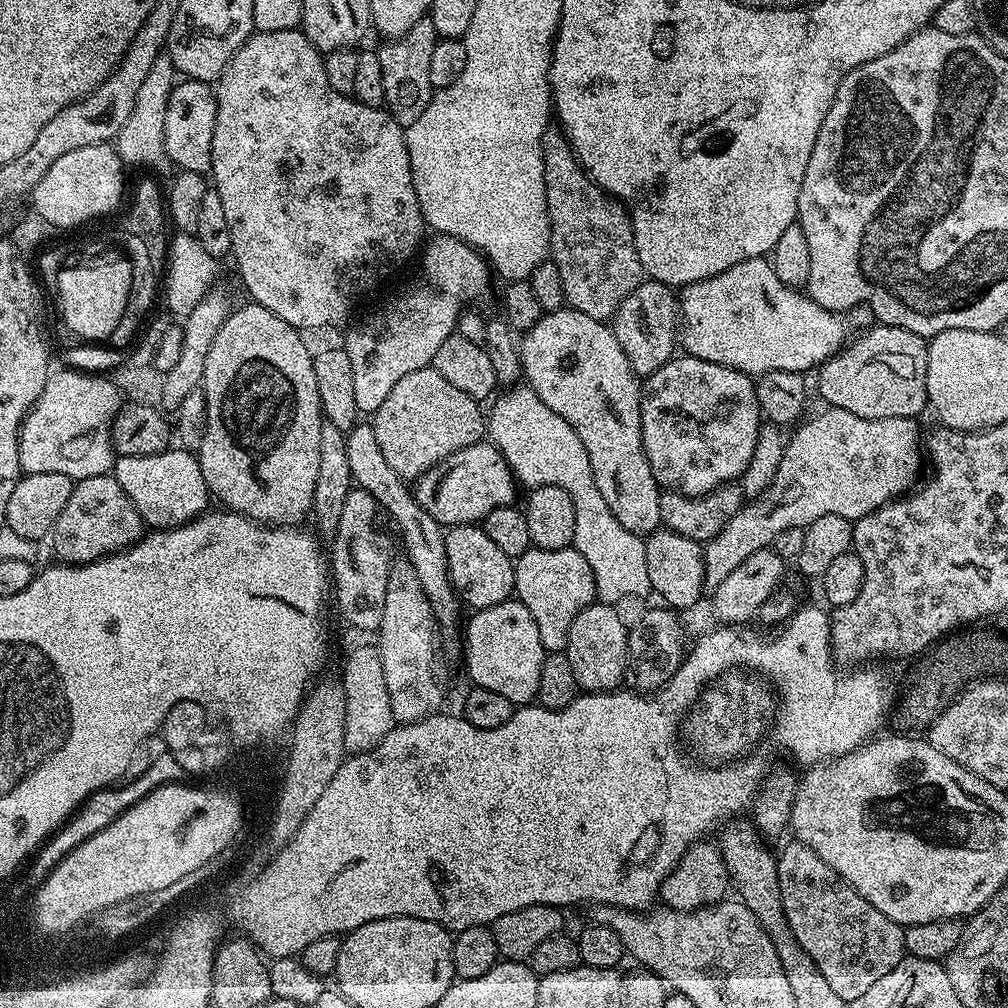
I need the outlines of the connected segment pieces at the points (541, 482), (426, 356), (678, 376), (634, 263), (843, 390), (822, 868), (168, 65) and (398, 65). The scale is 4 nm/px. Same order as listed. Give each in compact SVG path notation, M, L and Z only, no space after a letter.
M517 385L506 391L494 404L491 412L486 416L486 434L489 441L502 454L505 462L510 466L512 474L519 485L526 485L527 489L541 488L542 486L558 486L570 494L570 502L574 502L574 538L572 544L590 562L590 570L594 570L594 586L596 600L601 604L619 605L619 600L628 600L631 596L649 595L650 574L646 574L646 546L645 537L630 534L614 514L610 514L610 506L606 506L606 498L598 486L594 486L594 470L590 470L590 458L574 428L564 418L550 410L548 406L531 388Z
M436 234L431 238L433 240L427 241L422 257L424 256L424 276L433 292L428 292L425 296L404 296L401 300L386 305L373 320L364 320L361 324L354 325L349 330L348 337L342 341L344 353L350 358L350 367L354 369L354 399L358 402L361 414L374 414L378 406L386 402L386 394L394 390L398 378L406 378L406 374L414 370L429 367L434 354L438 354L438 346L442 346L442 342L446 342L446 338L456 332L456 319L460 313L475 305L472 303L482 299L488 292L490 265L481 253L453 236Z
M680 354L643 381L640 394L642 446L657 484L669 492L704 496L724 484L739 481L750 463L761 425L753 377L730 366L718 366L702 358Z
M549 135L544 141L544 177L546 178L546 210L550 218L550 260L558 266L558 278L562 278L562 290L567 307L576 309L582 314L590 314L590 318L595 320L611 321L612 315L618 310L621 302L629 296L636 287L645 279L646 273L642 262L638 258L638 250L634 246L634 230L632 229L631 215L619 203L613 202L601 189L597 188L596 183L589 178L587 172L581 168L580 163L573 156L571 148L568 147L563 135Z
M880 324L859 333L855 339L845 344L838 354L821 364L815 373L816 388L827 407L850 410L850 414L858 414L858 418L916 418L923 408L929 407L926 394L927 357L928 340L925 337L910 330L902 330L898 326Z
M789 839L789 844L785 846L776 856L776 869L778 870L778 886L782 894L782 910L786 914L786 922L790 922L790 930L794 930L794 938L802 942L802 950L814 958L818 970L822 970L826 982L838 993L838 998L850 1001L854 998L862 998L878 978L885 974L890 974L894 966L903 960L906 953L904 951L904 928L895 924L882 910L874 910L862 894L858 894L850 887L839 874L810 846L806 846L801 840Z
M161 54L154 66L150 66L150 74L142 81L142 90L138 90L138 98L134 98L134 110L130 110L130 118L126 118L126 126L117 134L114 147L121 160L129 169L149 168L152 172L164 172L173 167L172 159L166 154L164 145L164 122L166 120L166 102L170 98L178 73L167 54Z
M425 18L414 22L406 34L389 39L378 48L382 62L382 86L386 86L384 108L402 126L418 122L422 110L430 102L434 91L430 82L430 57L434 51L438 37L434 30L434 22Z

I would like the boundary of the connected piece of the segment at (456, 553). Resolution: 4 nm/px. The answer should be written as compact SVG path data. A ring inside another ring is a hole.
M457 524L449 527L444 533L444 557L453 593L457 597L461 596L469 604L469 609L479 610L498 606L498 602L513 599L516 590L516 565L513 557L502 554L502 550L498 550L498 545L486 538L483 527L474 524Z

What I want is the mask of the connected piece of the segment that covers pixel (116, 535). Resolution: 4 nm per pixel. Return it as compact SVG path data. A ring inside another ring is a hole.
M115 475L88 476L72 485L70 502L58 514L50 533L55 559L65 564L89 564L114 552L132 547L142 535L138 510L126 498L126 490L118 486Z

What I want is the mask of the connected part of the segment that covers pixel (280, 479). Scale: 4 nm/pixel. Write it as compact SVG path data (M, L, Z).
M245 303L245 308L229 311L222 330L218 330L218 338L214 338L214 346L210 346L210 354L206 354L204 363L204 398L206 400L206 434L200 443L198 459L202 478L206 482L209 493L221 500L225 509L234 511L240 516L246 516L257 524L269 526L296 526L300 519L306 517L312 511L312 495L317 485L318 477L318 444L319 430L325 419L320 411L320 399L318 398L318 381L314 379L314 366L312 365L313 353L308 352L304 345L301 333L294 326L282 322L278 314L270 314L260 304Z

